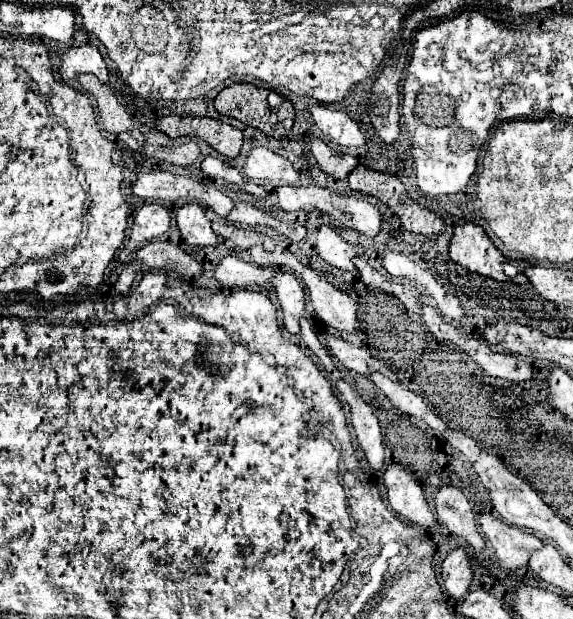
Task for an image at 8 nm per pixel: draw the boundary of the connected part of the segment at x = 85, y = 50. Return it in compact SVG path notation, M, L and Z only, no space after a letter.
M82 45L82 47L70 47L60 55L60 77L64 81L70 81L78 77L80 73L94 73L102 83L108 81L108 69L102 59L102 53L94 45Z

